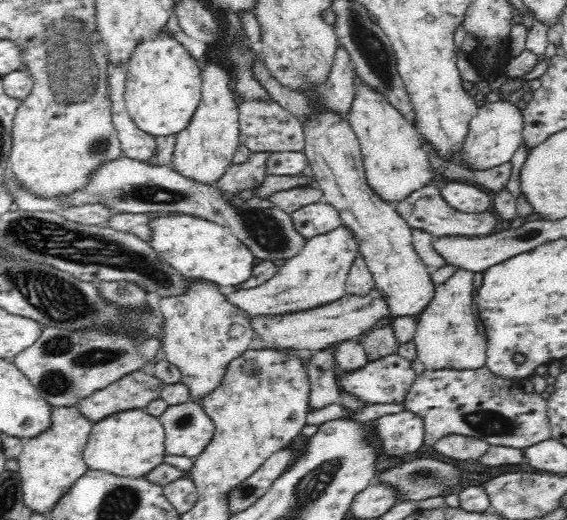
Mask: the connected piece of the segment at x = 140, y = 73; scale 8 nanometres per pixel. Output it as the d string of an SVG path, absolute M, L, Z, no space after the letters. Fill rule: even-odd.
M161 32L137 43L127 60L125 109L135 126L159 139L177 134L201 104L201 72L195 59L173 36Z

